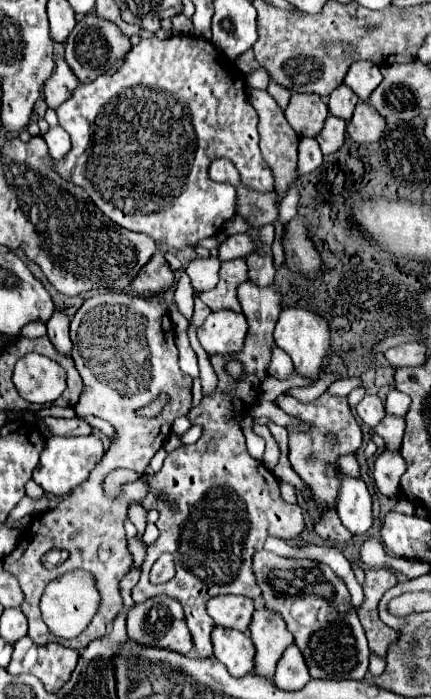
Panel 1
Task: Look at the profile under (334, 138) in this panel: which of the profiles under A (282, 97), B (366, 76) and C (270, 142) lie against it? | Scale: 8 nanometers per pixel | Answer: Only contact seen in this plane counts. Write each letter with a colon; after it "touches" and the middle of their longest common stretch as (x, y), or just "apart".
A: apart
B: apart
C: apart

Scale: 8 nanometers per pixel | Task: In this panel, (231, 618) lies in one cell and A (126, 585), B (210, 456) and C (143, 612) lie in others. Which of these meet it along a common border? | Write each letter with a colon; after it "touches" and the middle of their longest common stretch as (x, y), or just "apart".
A: apart
B: touches (222, 594)
C: apart

